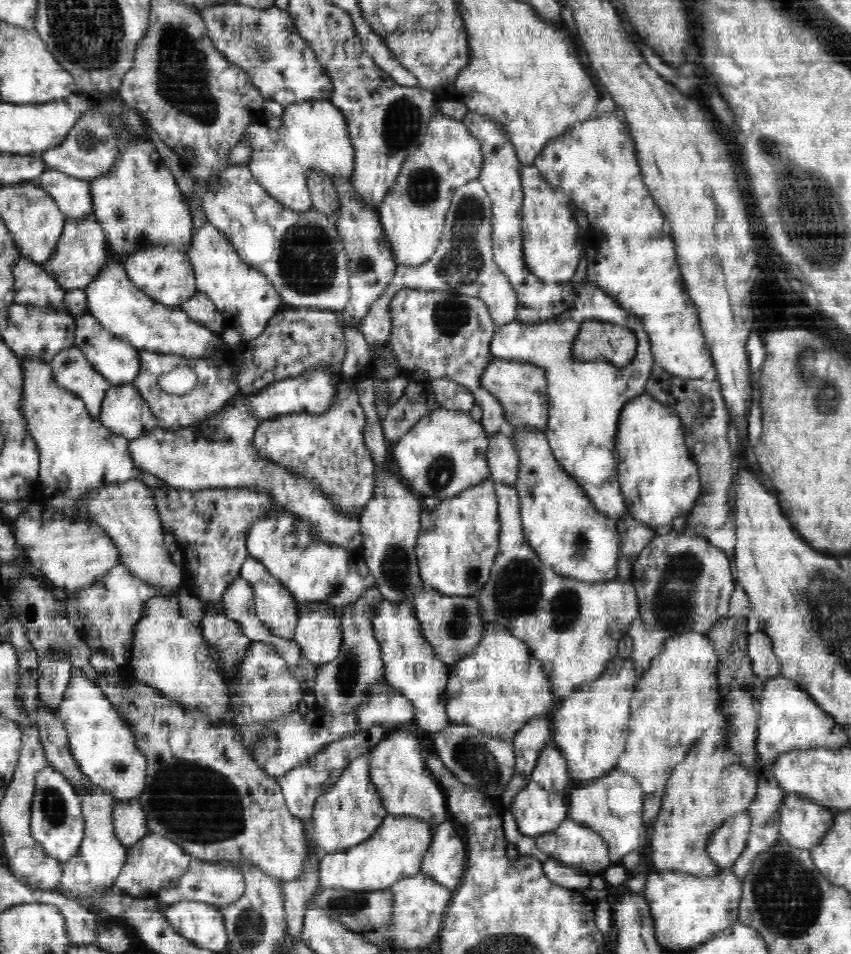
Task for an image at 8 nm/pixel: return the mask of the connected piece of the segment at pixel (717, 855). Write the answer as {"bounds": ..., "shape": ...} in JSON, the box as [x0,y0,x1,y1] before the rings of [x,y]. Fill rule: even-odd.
{"bounds":[705,810,751,868],"shape":[[[746,810],[730,815],[719,827],[712,830],[705,847],[718,868],[735,866],[748,840],[750,827],[751,816]]]}

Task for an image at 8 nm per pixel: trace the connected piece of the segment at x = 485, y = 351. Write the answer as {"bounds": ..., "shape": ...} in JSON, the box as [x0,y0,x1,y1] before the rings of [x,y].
{"bounds":[390,288,508,441],"shape":[[[404,288],[390,300],[392,319],[391,352],[403,375],[427,383],[436,378],[449,378],[465,386],[475,396],[475,404],[483,410],[480,424],[489,441],[494,434],[508,429],[501,402],[480,385],[480,378],[492,362],[491,342],[497,326],[484,302],[478,297],[450,291],[411,290]]]}

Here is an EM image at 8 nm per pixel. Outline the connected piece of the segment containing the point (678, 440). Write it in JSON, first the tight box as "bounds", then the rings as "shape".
{"bounds":[617,393,701,529],"shape":[[[644,393],[622,407],[618,422],[617,473],[628,513],[654,529],[685,515],[700,497],[701,480],[691,450],[685,444],[688,435],[681,418],[671,408]]]}

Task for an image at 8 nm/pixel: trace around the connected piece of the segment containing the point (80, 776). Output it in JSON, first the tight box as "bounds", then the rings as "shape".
{"bounds":[38,704,95,792],"shape":[[[39,704],[38,730],[40,743],[44,747],[50,765],[60,771],[79,792],[86,792],[95,786],[82,771],[76,759],[72,757],[69,738],[64,723],[56,713],[50,713],[44,704]]]}

